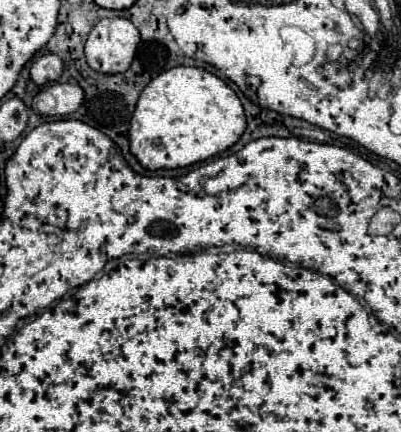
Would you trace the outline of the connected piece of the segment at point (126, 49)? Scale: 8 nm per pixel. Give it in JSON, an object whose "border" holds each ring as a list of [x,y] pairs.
{"border":[[[101,19],[85,43],[85,59],[93,71],[125,73],[139,47],[139,31],[129,19]]]}

